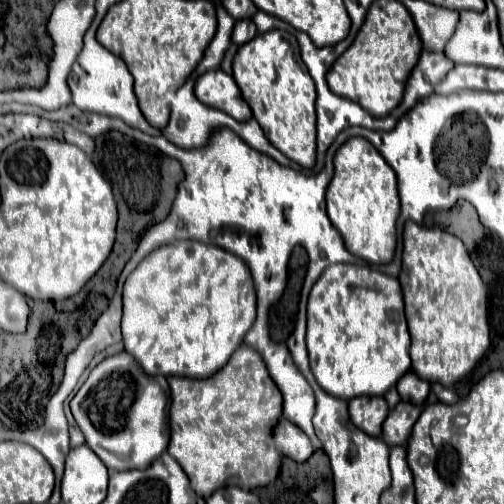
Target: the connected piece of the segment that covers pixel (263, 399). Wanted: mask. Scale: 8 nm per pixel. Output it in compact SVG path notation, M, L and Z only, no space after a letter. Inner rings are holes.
M241 344L233 352L229 362L205 380L169 376L167 382L171 388L171 404L169 404L171 438L169 438L167 454L171 454L181 464L193 490L201 498L207 500L215 490L229 486L231 478L233 478L233 486L245 490L265 486L271 480L275 480L281 466L281 454L273 448L269 438L271 438L271 428L277 424L281 416L281 392L271 380L271 376L267 374L261 356L253 348Z

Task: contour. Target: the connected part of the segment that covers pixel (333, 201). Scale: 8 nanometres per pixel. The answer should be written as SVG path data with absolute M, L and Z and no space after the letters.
M365 138L347 140L333 158L333 180L325 192L327 216L343 236L345 248L371 262L387 264L395 252L395 220L399 216L397 178L383 156Z

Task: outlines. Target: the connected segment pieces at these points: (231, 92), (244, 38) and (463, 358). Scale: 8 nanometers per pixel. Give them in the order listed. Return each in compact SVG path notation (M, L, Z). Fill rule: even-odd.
M211 70L197 78L195 96L209 108L223 110L237 120L249 120L251 108L243 102L235 80L223 70Z
M239 20L239 22L235 24L235 28L233 28L231 40L233 40L235 44L245 44L245 42L249 42L255 34L257 34L257 28L255 28L255 24L253 24L251 20Z
M405 222L403 228L399 282L411 334L411 370L427 382L439 382L449 388L469 374L489 348L487 288L473 266L465 244L457 236L415 222Z

